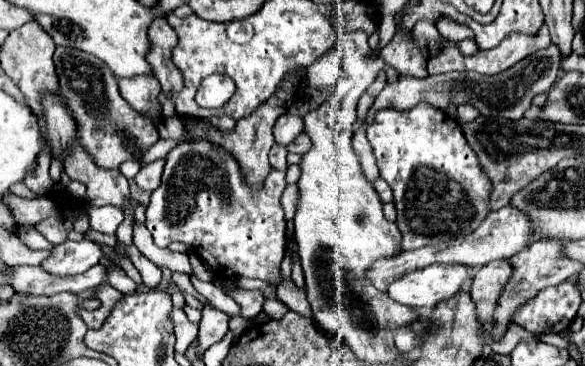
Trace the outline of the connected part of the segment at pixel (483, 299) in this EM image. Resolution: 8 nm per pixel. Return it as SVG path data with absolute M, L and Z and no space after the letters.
M492 261L476 272L471 285L470 297L476 303L478 317L488 329L492 325L492 313L496 309L502 287L512 275L512 267L508 261Z

